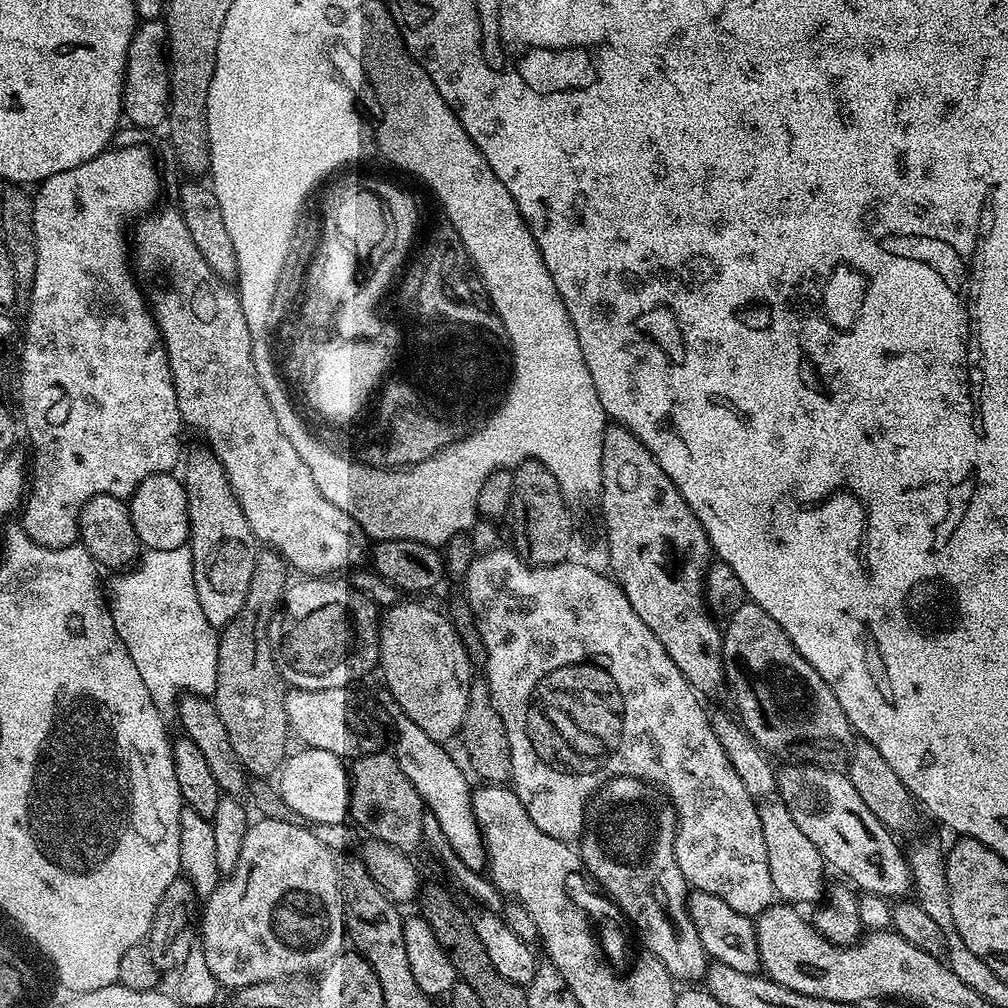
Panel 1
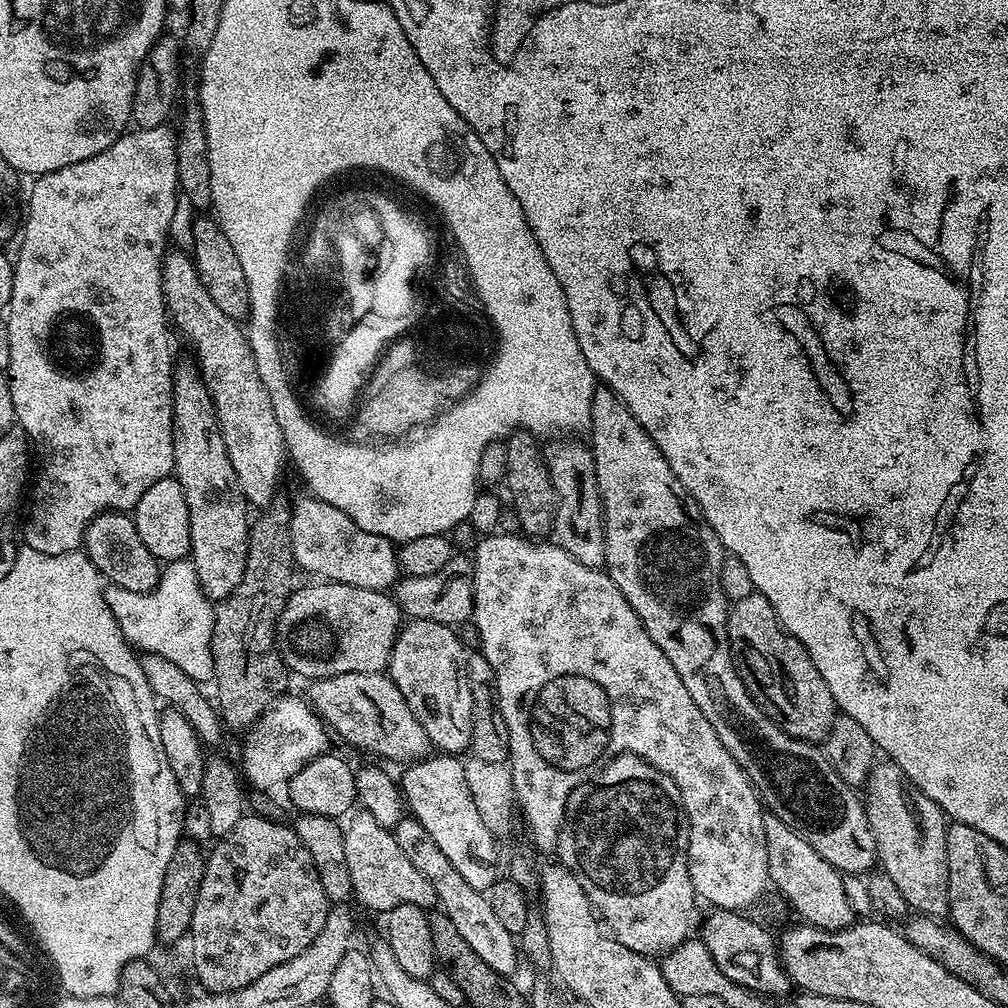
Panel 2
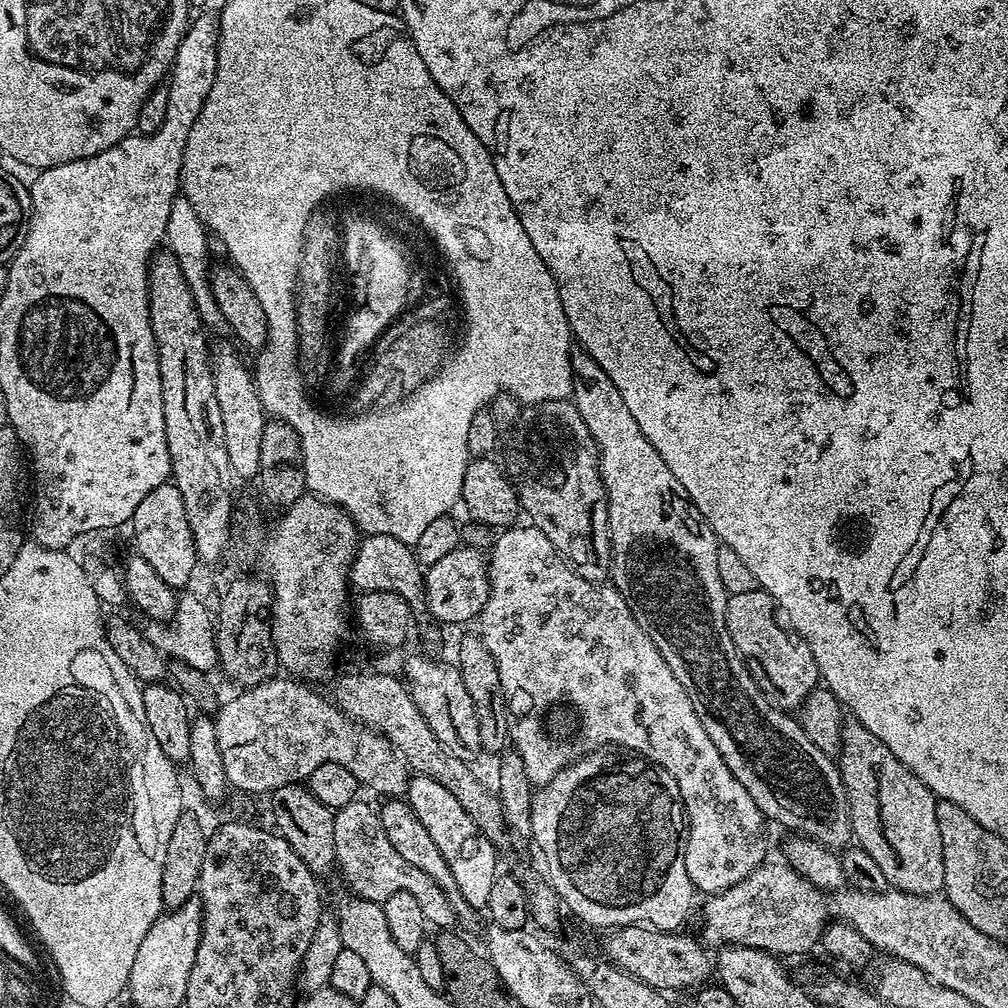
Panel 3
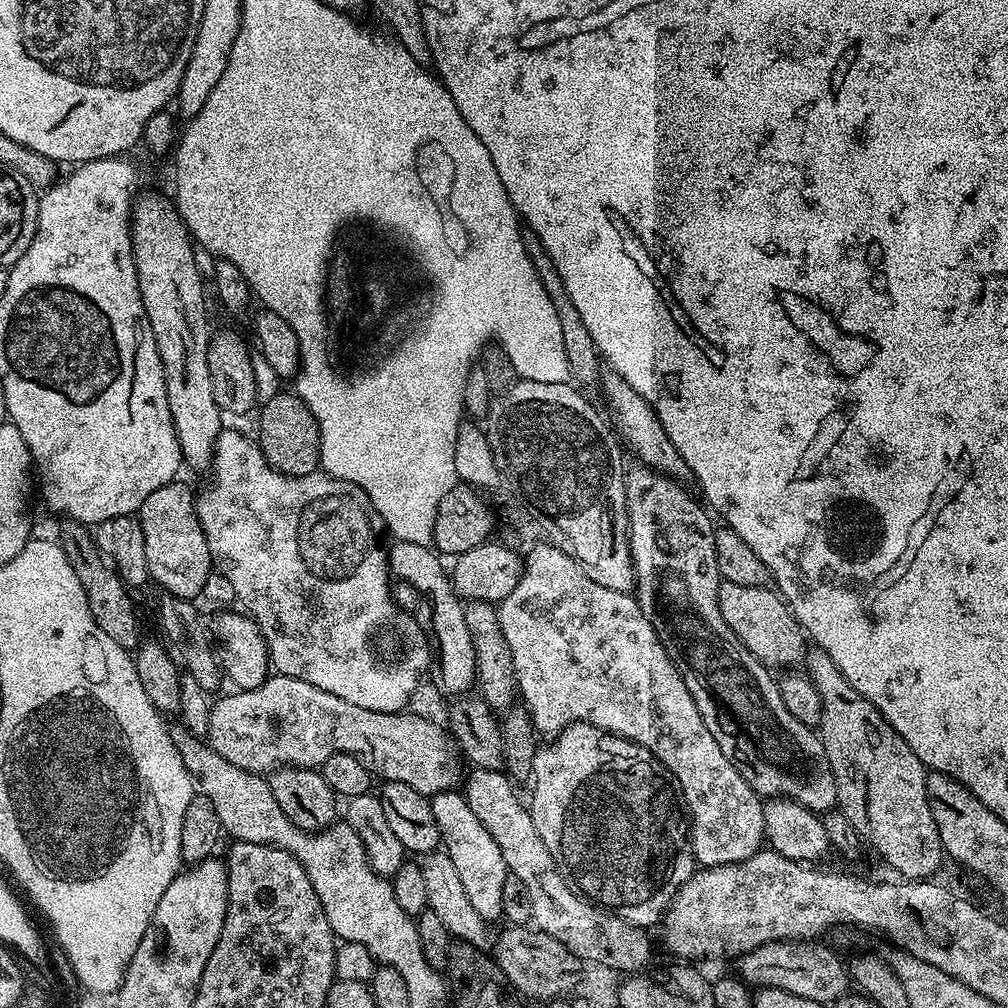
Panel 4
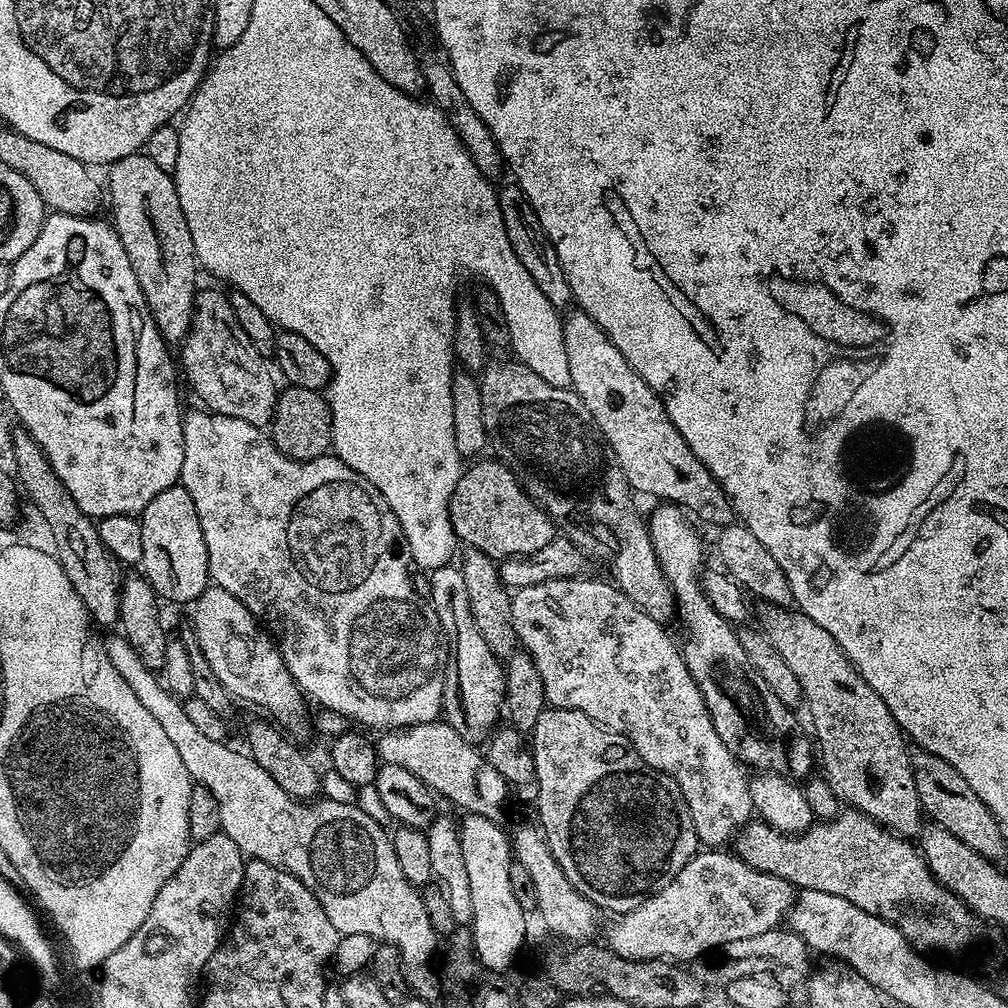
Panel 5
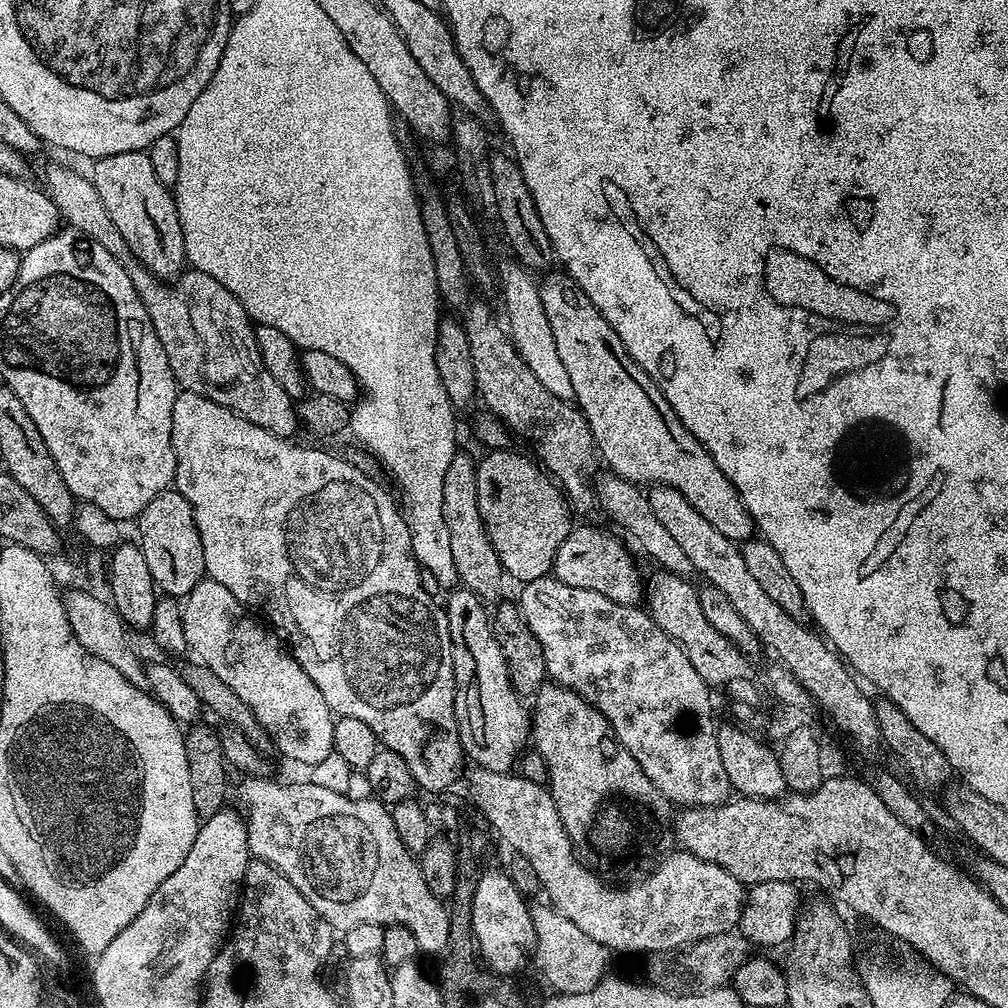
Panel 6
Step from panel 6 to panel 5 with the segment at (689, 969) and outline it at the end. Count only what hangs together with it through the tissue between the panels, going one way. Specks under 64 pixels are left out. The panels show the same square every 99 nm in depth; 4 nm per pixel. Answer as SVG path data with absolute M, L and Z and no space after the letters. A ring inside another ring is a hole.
M777 926L766 930L766 934L754 934L754 938L742 938L738 942L724 945L715 953L712 976L717 980L717 985L723 986L738 978L767 977L771 974L781 988L792 990L795 984L803 985L813 971L814 963L808 957L808 952L810 953L810 946L804 937L787 927Z

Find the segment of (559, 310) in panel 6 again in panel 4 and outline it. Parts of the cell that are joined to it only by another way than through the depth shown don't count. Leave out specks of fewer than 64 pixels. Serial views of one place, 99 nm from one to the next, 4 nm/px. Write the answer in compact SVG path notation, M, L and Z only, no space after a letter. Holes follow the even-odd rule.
M605 375L602 380L603 388L604 400L612 411L612 420L616 423L621 438L628 443L629 450L640 459L637 461L669 478L687 477L689 471L686 462L682 462L678 450L674 450L674 444L670 442L670 438L666 438L666 430L662 430L662 424L658 422L655 410L620 376Z

